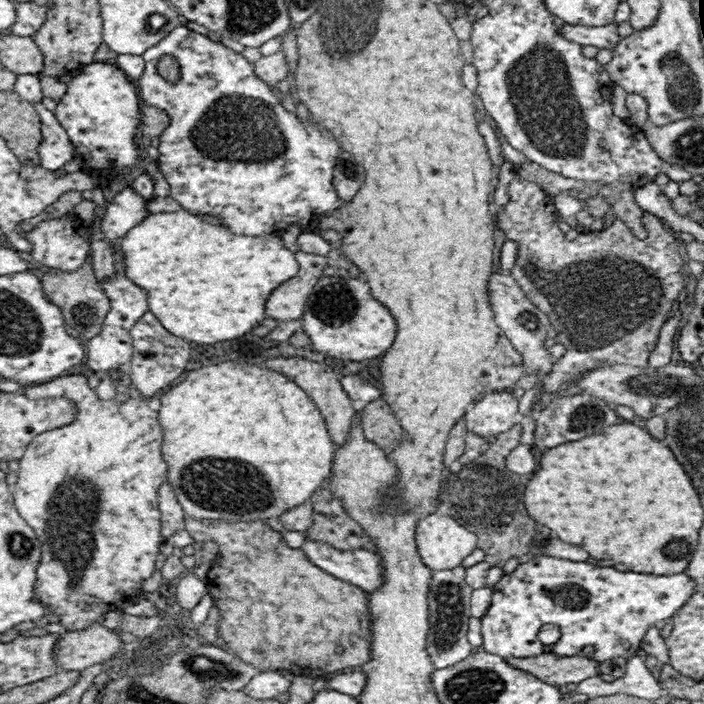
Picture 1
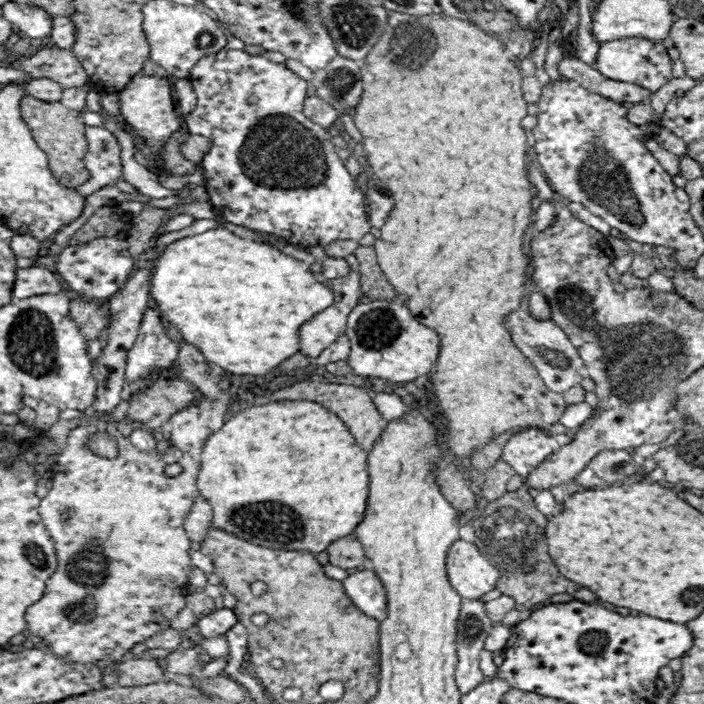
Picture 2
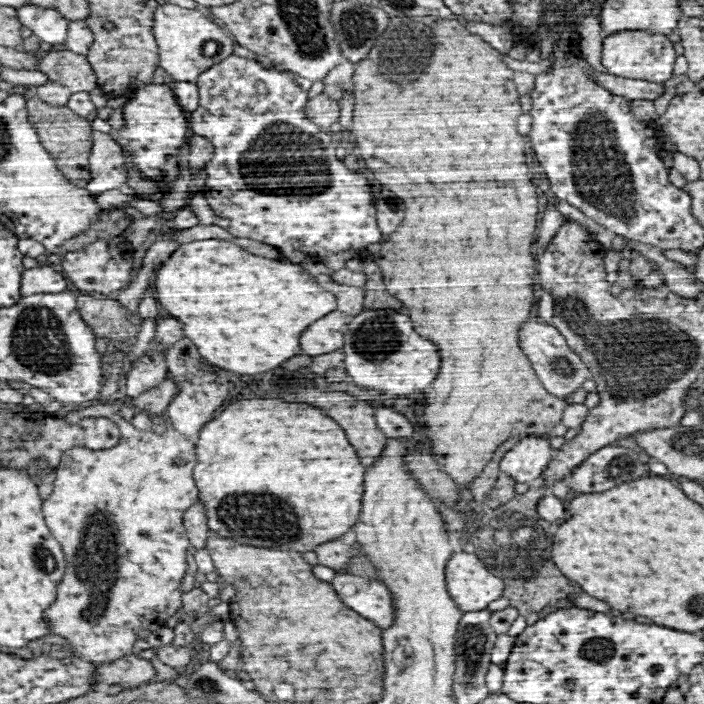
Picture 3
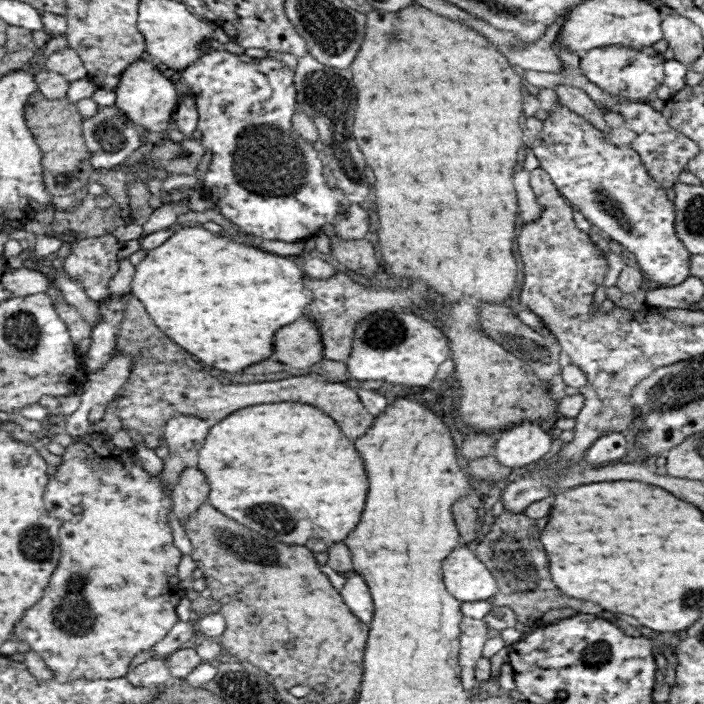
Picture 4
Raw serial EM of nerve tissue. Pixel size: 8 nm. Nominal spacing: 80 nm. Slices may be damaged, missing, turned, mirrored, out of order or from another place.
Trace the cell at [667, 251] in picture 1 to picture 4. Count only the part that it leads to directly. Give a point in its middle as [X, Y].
[616, 349]

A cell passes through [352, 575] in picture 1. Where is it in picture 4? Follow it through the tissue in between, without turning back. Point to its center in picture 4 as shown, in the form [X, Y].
[355, 594]

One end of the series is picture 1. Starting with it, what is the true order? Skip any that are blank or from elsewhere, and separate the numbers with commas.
1, 3, 2, 4

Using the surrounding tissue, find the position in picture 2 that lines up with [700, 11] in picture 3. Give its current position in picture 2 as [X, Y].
[700, 14]

